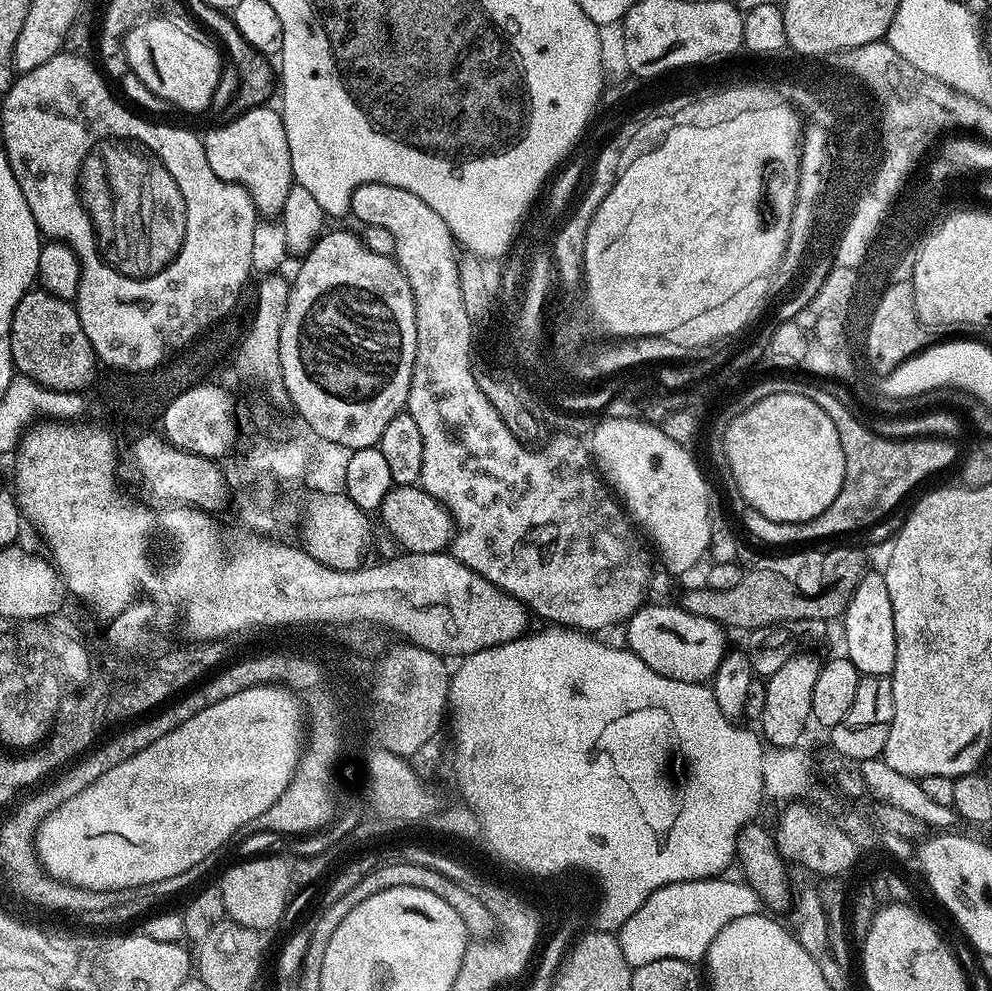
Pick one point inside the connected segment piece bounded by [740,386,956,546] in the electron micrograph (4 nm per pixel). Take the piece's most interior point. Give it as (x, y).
(878, 472)

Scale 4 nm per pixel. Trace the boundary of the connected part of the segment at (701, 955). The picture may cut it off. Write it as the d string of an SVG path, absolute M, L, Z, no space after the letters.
M728 878L687 880L654 890L651 900L642 902L630 918L620 927L618 939L622 946L622 958L633 969L646 966L646 962L658 962L658 958L678 958L700 962L708 955L710 942L734 918L755 916L762 905L756 892L749 886Z

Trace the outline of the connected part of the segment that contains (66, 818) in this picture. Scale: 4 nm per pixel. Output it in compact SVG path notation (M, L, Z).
M265 686L242 690L242 694L230 694L230 698L222 698L214 706L206 706L206 710L199 711L194 718L187 719L182 726L178 726L170 734L163 735L158 742L151 743L146 750L141 750L112 770L98 777L93 785L64 804L58 806L49 816L41 820L34 832L34 853L39 867L53 880L73 888L83 888L87 892L117 892L123 888L136 888L150 883L162 882L174 875L182 875L184 871L214 857L216 851L233 835L239 833L240 828L246 826L251 819L260 814L266 814L274 802L286 790L292 781L296 764L302 751L302 724L298 717L298 700L291 691L279 686Z

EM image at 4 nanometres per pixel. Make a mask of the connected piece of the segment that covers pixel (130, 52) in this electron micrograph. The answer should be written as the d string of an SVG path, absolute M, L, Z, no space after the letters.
M153 16L134 25L124 37L123 59L128 60L127 67L130 71L142 78L142 82L146 82L146 86L150 86L150 90L154 90L154 94L158 94L165 105L172 107L173 104L184 112L204 112L211 106L212 99L216 96L216 87L220 84L221 53L216 53L206 41L199 40L194 33L187 32L182 25L176 23L180 22L172 18Z

